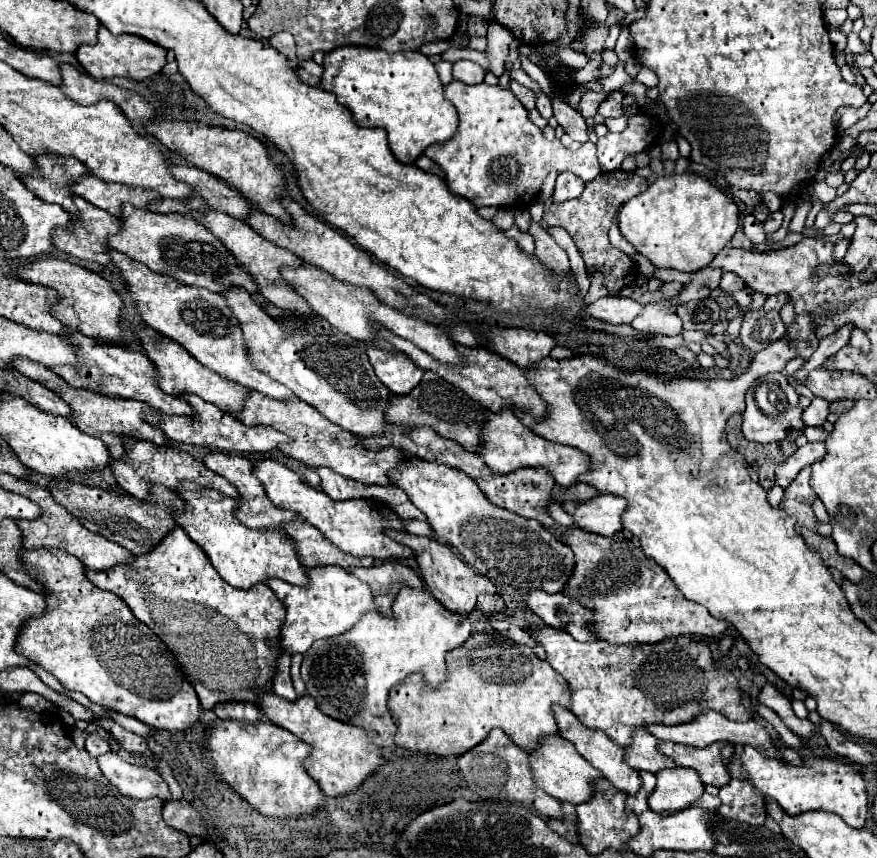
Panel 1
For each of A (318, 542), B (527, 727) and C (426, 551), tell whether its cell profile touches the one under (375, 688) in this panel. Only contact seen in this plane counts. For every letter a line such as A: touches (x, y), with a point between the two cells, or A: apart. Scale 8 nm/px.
A: apart
B: touches (424, 681)
C: touches (443, 604)

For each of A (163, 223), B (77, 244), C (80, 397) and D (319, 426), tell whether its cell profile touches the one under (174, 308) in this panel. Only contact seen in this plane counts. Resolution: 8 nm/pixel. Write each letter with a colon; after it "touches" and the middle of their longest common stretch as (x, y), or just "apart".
A: touches (160, 272)
B: touches (109, 256)
C: apart
D: touches (271, 397)

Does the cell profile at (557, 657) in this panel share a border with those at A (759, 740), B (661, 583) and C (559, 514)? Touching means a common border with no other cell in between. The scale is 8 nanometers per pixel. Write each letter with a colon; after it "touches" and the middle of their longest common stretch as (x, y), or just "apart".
A: touches (697, 716)
B: touches (642, 643)
C: apart

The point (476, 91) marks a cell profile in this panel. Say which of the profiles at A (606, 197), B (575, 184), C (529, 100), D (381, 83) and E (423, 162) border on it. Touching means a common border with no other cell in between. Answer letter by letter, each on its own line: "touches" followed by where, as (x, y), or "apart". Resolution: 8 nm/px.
A: touches (595, 177)
B: touches (573, 174)
C: touches (518, 99)
D: touches (457, 125)
E: touches (436, 163)

